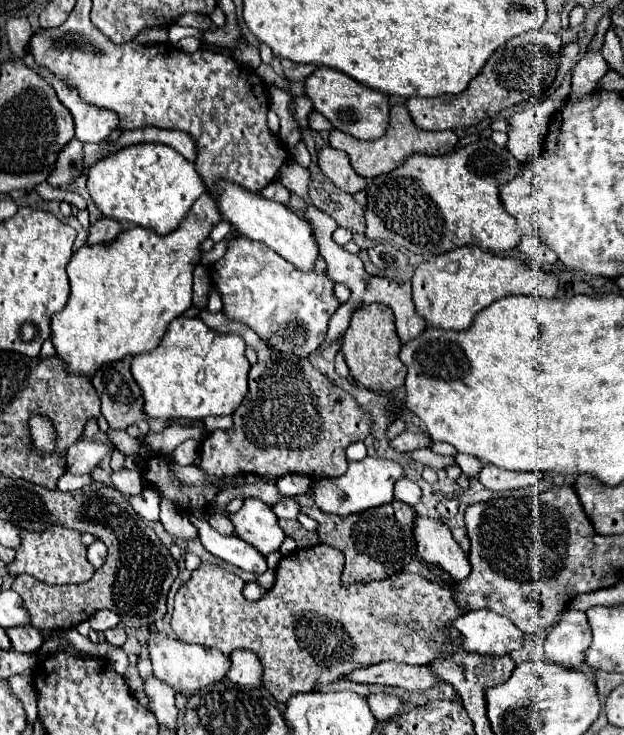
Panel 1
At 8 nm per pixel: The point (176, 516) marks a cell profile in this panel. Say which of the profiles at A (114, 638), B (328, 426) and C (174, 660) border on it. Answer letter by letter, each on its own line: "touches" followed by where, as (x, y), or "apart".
A: apart
B: touches (171, 501)
C: apart

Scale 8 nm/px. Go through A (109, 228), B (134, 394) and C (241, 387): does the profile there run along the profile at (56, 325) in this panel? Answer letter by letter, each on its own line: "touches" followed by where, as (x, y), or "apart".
A: touches (106, 244)
B: touches (111, 363)
C: touches (161, 338)

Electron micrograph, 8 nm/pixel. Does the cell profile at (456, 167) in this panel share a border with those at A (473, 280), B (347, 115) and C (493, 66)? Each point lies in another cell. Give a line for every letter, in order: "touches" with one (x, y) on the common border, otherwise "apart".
A: touches (470, 246)
B: apart
C: apart

